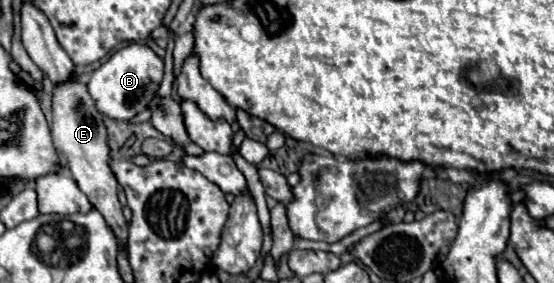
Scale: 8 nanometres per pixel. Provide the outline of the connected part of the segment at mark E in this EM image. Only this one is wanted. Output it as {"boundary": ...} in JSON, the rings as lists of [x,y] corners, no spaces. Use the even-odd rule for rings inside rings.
{"boundary":[[[70,81],[70,83],[54,87],[52,109],[54,109],[54,121],[52,121],[54,147],[66,157],[68,169],[72,177],[76,179],[78,187],[86,193],[94,209],[102,213],[108,227],[114,231],[118,239],[118,251],[128,253],[128,223],[122,215],[122,205],[116,195],[118,183],[108,167],[110,155],[108,155],[108,143],[106,143],[106,127],[104,127],[102,115],[94,107],[92,97],[88,95],[86,85],[80,81]]]}

